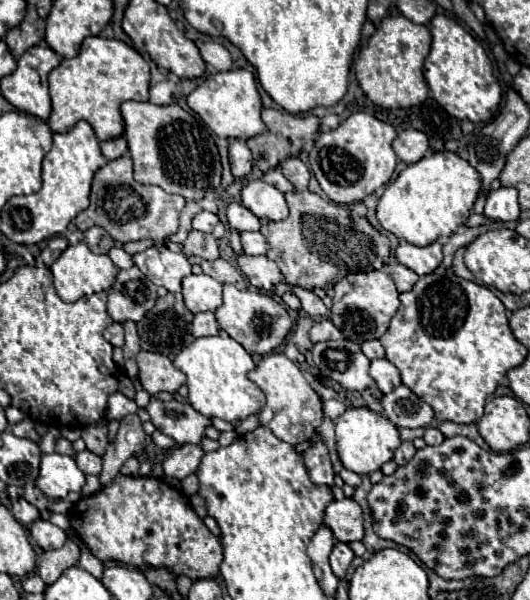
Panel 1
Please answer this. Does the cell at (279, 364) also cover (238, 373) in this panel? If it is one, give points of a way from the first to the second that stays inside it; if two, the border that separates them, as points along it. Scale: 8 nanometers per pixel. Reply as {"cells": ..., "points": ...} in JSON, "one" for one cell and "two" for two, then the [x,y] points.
{"cells":"two","points":[[257,365],[253,371],[248,373],[248,379],[253,381],[264,392],[266,398],[266,406],[260,411],[260,414],[257,414]]}

